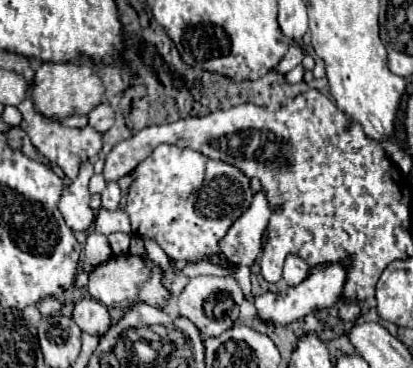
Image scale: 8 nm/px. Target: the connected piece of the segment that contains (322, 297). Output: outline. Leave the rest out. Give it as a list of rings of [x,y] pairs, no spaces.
[[[328,265],[328,267],[316,267],[316,269],[310,269],[310,275],[306,277],[306,281],[302,281],[298,287],[288,287],[284,291],[268,291],[260,297],[254,297],[251,293],[251,282],[248,280],[251,276],[250,268],[247,266],[238,266],[236,273],[233,274],[234,278],[238,281],[244,296],[248,299],[252,299],[256,311],[258,311],[258,317],[260,321],[264,323],[270,323],[274,327],[286,327],[290,325],[292,321],[300,319],[300,317],[306,317],[308,313],[314,313],[316,309],[326,309],[326,307],[332,307],[338,299],[340,299],[340,293],[342,293],[342,285],[344,285],[344,279],[346,279],[346,269],[340,267],[340,265]]]

